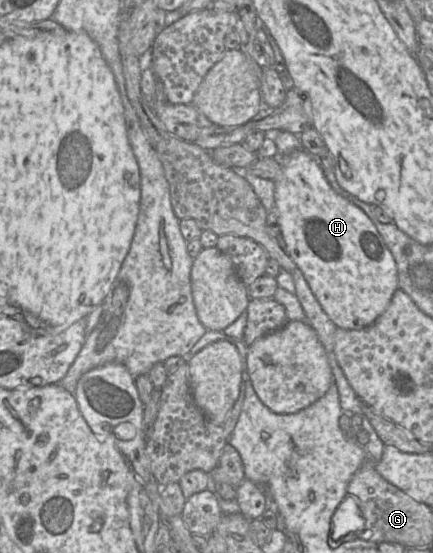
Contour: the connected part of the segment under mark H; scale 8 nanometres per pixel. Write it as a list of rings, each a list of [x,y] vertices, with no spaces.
[[[305,149],[278,157],[281,171],[275,181],[275,209],[286,252],[301,270],[324,312],[337,328],[355,330],[372,325],[386,310],[398,289],[397,267],[391,251],[370,218],[340,196],[329,184],[321,161]]]

